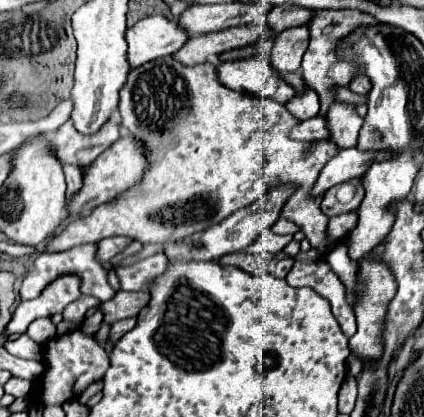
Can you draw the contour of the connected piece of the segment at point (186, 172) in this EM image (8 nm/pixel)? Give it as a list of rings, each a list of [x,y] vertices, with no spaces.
[[[162,57],[148,61],[128,73],[124,87],[120,89],[118,109],[122,115],[122,127],[144,145],[148,157],[144,177],[138,185],[120,193],[114,201],[96,207],[86,217],[70,221],[60,233],[48,239],[46,253],[68,251],[76,245],[96,243],[112,235],[126,235],[138,239],[140,243],[180,241],[220,223],[222,219],[226,219],[242,207],[266,199],[268,193],[288,183],[294,183],[296,189],[283,206],[280,216],[294,221],[308,237],[310,245],[320,249],[322,255],[330,251],[330,243],[324,235],[328,217],[320,209],[322,195],[312,195],[312,187],[320,175],[320,169],[324,169],[324,165],[338,153],[338,147],[330,139],[310,143],[292,139],[290,131],[300,121],[294,115],[290,115],[282,103],[274,99],[260,99],[248,93],[238,93],[220,85],[212,63],[184,67],[182,63],[172,61],[170,57]]]

